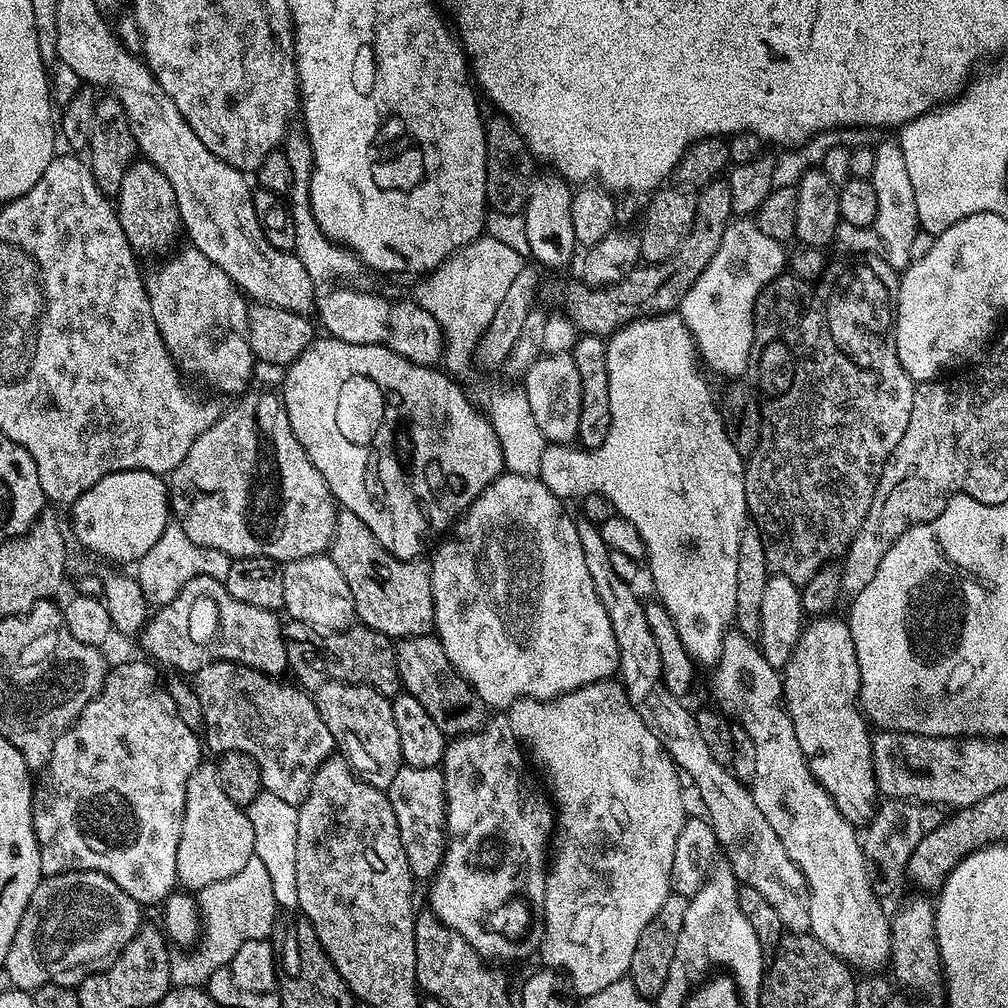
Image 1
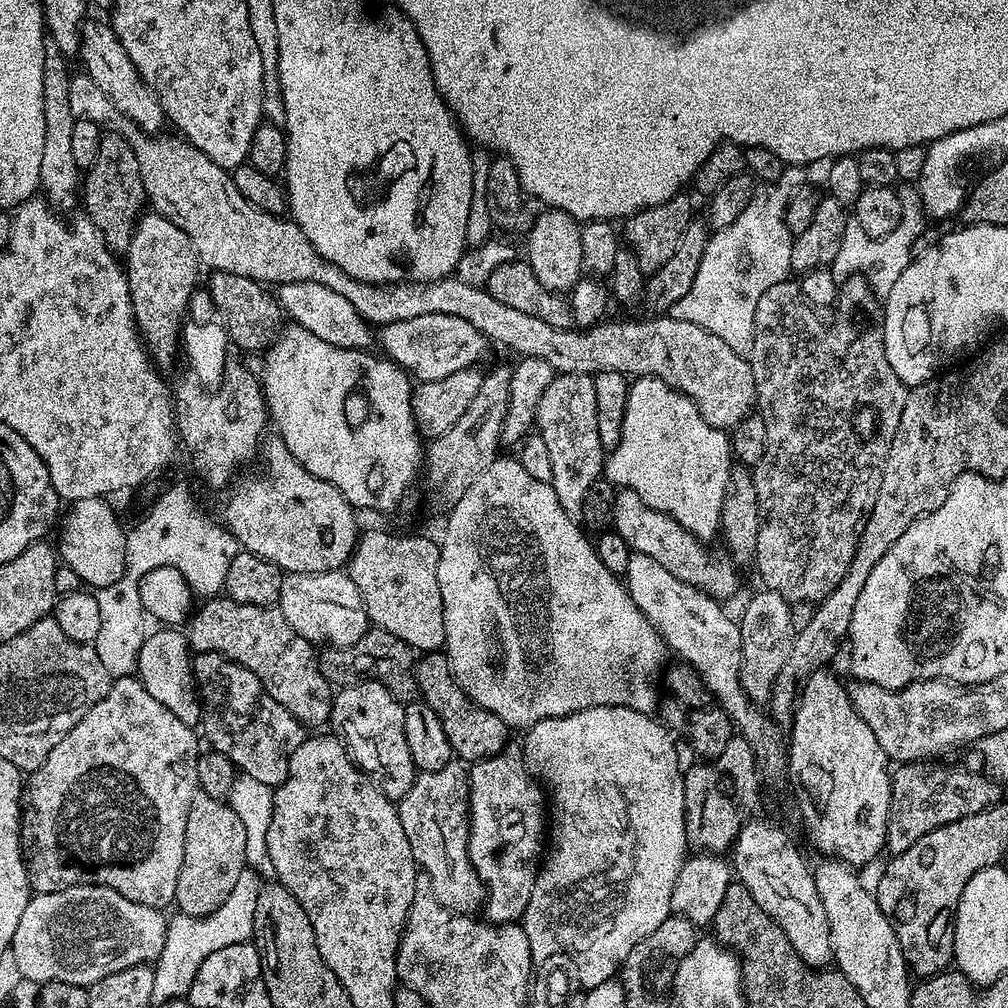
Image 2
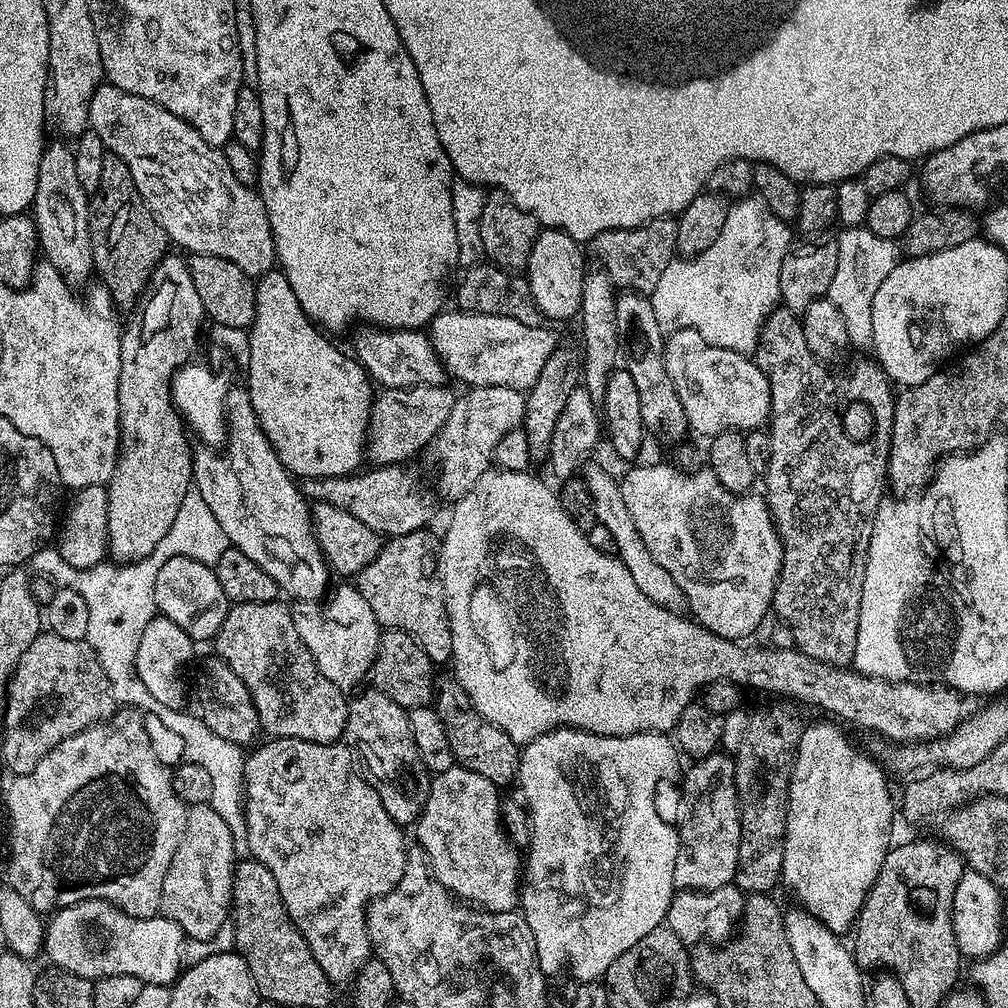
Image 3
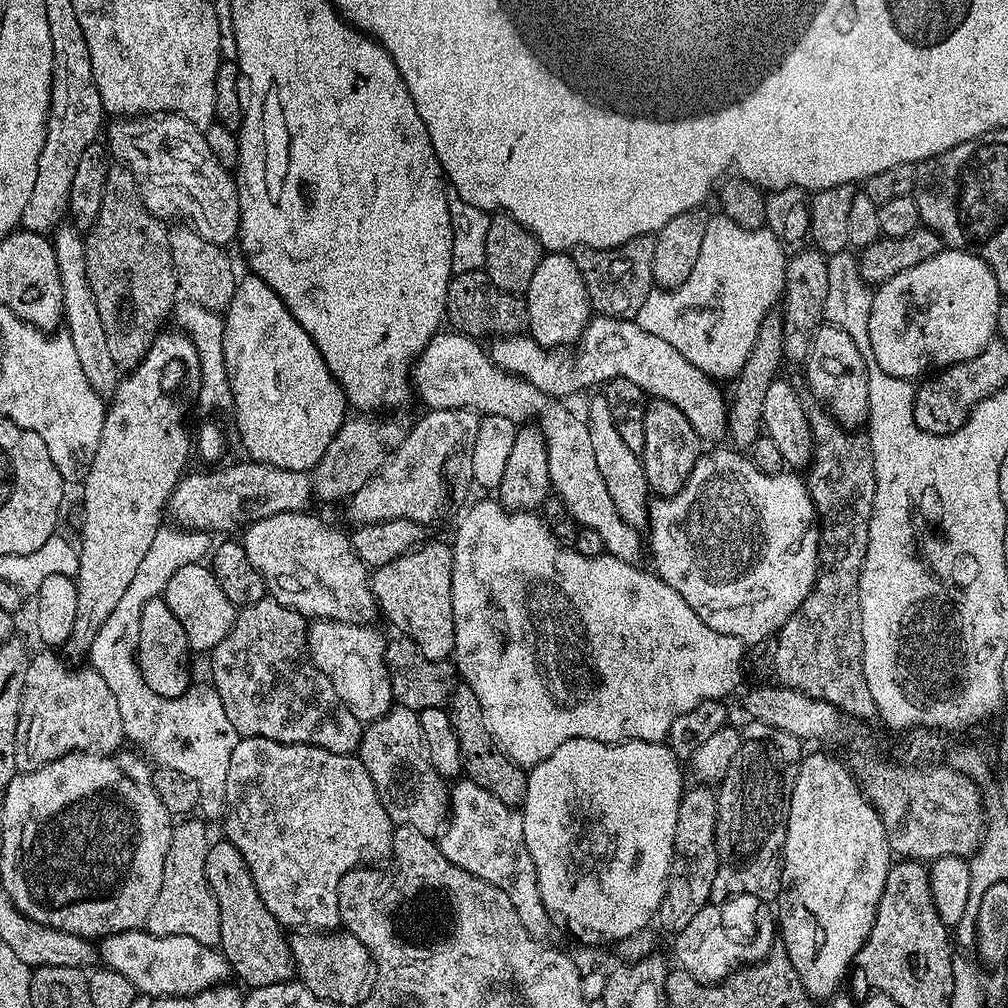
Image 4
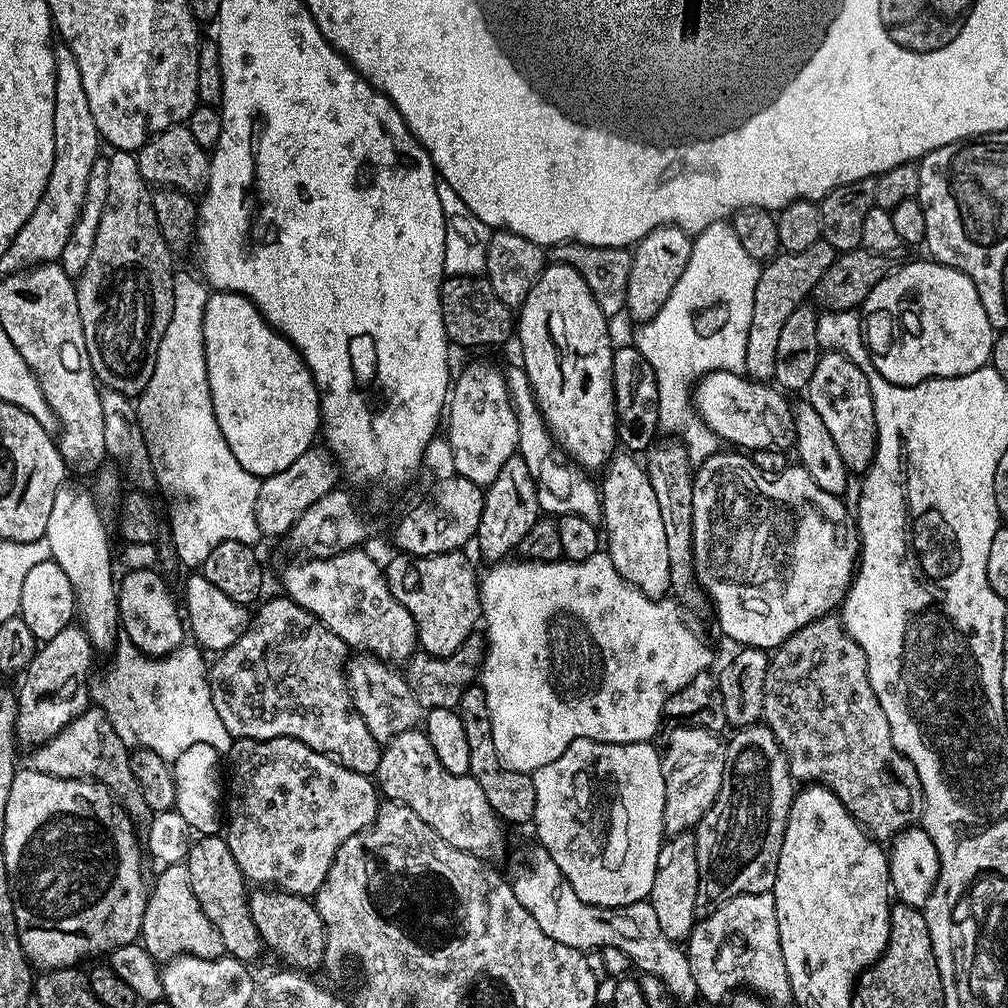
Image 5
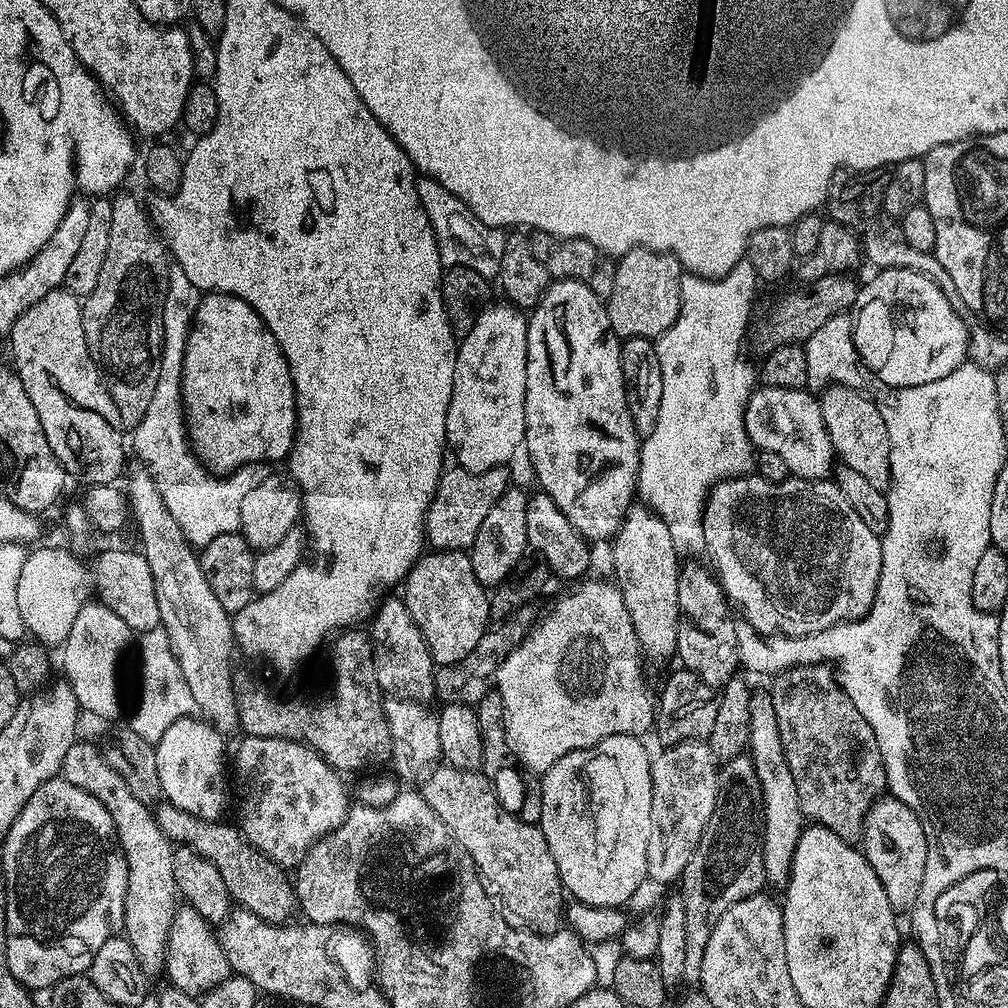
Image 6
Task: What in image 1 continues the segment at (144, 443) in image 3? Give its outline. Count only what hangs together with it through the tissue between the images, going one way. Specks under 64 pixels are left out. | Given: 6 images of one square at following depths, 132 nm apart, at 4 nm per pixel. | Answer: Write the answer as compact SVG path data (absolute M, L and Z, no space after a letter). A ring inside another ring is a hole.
M137 158L120 183L114 197L116 217L130 242L133 253L144 256L156 256L167 253L172 243L182 236L182 225L178 214L178 202L174 198L174 186L170 186L170 178L158 170L148 160Z

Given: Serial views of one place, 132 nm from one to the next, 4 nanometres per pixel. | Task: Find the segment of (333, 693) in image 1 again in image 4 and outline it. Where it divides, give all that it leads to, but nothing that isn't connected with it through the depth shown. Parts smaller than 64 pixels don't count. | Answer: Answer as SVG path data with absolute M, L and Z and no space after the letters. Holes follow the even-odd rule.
M393 706L385 716L371 721L360 739L358 755L393 825L413 828L423 836L439 837L450 811L450 788L424 753L418 713Z

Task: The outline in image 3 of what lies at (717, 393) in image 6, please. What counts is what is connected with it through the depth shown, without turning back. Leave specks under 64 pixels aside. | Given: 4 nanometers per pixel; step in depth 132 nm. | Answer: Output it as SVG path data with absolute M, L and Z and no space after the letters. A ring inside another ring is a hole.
M749 194L737 199L710 247L691 258L673 258L662 270L662 279L650 294L662 332L689 328L714 346L755 353L764 319L781 303L782 258L793 243L791 231L760 196Z

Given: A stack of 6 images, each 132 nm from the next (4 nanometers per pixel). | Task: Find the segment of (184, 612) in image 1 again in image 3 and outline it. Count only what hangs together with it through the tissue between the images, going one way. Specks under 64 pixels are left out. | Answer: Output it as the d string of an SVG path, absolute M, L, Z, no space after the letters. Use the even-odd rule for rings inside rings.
M279 599L261 604L232 604L226 618L214 637L215 655L224 660L242 678L246 690L250 690L250 698L258 710L260 727L269 737L302 738L310 742L335 744L343 737L346 718L348 717L349 697L310 658L310 650L306 650L306 642L298 638L298 630L294 630L292 609Z

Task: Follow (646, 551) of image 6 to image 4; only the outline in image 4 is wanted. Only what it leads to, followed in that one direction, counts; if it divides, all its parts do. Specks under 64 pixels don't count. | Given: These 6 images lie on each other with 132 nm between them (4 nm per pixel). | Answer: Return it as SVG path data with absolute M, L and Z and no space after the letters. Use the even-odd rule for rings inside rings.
M596 394L596 397L589 402L586 419L590 430L590 442L594 449L594 459L597 460L598 471L602 473L602 478L606 482L606 490L610 490L614 507L630 527L643 529L648 523L650 489L643 470L641 453L630 450L630 446L626 446L626 441L619 436L618 429L614 427L614 418L610 414L610 402L606 402L604 395Z

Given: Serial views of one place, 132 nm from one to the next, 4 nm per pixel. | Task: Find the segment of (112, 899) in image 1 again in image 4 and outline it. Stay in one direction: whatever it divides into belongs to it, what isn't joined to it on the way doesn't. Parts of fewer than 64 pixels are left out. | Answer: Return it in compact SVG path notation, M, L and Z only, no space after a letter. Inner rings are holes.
M146 930L119 932L99 941L98 956L107 967L134 982L141 996L193 996L229 979L228 960L215 947L181 936L155 936Z

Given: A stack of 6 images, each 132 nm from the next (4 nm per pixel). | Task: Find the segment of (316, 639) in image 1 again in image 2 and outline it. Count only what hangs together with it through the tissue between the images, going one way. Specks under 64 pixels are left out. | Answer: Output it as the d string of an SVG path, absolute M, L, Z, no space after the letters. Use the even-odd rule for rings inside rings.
M375 626L369 627L367 634L361 640L354 642L351 646L337 647L335 650L324 650L328 652L319 653L318 663L320 673L324 675L329 682L336 682L339 676L344 676L348 668L353 672L353 677L364 677L369 680L377 680L382 687L390 690L390 694L401 704L411 704L417 699L416 690L416 662L417 657L414 655L413 648L402 638L394 638L386 630Z

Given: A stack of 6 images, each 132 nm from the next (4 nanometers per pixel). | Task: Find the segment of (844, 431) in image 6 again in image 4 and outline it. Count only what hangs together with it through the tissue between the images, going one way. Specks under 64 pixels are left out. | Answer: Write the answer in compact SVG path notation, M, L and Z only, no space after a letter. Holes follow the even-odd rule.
M825 323L814 334L812 349L804 372L808 375L808 388L821 400L829 416L832 416L849 430L860 430L867 425L870 415L870 386L868 385L869 361L864 361L865 353L858 346L854 346L854 338L846 334L846 330L836 328Z

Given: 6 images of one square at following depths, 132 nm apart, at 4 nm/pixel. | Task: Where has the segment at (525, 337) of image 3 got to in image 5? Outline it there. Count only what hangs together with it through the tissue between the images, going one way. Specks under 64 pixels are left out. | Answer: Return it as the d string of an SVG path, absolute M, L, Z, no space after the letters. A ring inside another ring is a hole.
M713 372L695 381L694 384L696 415L720 437L721 441L727 442L729 445L736 441L736 400L752 400L752 404L756 404L756 412L760 412L760 416L764 416L764 424L768 424L768 432L772 432L772 440L776 440L776 448L787 449L794 440L792 408L790 403L788 404L787 398L789 399L779 387L749 380L747 375L734 372ZM719 388L724 391L724 401L716 400L716 391Z

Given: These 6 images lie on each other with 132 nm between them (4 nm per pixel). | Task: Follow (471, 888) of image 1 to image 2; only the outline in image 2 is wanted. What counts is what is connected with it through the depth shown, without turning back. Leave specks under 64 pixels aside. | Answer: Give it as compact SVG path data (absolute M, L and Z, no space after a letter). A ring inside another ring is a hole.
M506 746L498 754L475 761L468 768L468 853L484 884L483 915L493 924L514 924L523 917L546 852L546 792L541 781L528 769L521 749L512 747Z

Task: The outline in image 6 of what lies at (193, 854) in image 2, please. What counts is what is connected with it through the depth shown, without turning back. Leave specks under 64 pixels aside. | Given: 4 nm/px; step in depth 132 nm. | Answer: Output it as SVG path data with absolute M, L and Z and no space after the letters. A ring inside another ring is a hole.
M187 906L177 907L174 922L168 939L166 968L172 971L171 983L195 998L203 997L214 988L220 987L229 976L233 975L230 962L223 952L221 937L214 931L209 921L198 914L198 910Z

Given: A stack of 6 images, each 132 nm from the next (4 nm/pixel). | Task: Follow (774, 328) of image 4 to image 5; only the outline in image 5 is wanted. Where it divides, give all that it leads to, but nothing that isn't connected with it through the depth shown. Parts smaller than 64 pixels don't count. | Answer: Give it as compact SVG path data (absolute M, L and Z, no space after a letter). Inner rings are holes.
M824 239L814 242L801 252L785 252L772 257L760 269L758 286L754 286L754 314L750 318L750 334L746 338L746 366L744 372L749 380L768 382L775 377L778 366L778 337L782 326L798 305L805 303L815 293L822 274L830 270L838 253Z

